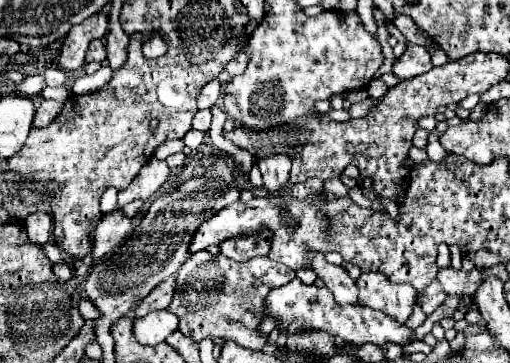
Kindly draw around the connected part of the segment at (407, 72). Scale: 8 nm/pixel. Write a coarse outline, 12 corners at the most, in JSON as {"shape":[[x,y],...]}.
{"shape":[[408,45],[392,65],[398,79],[432,69],[426,47]]}

